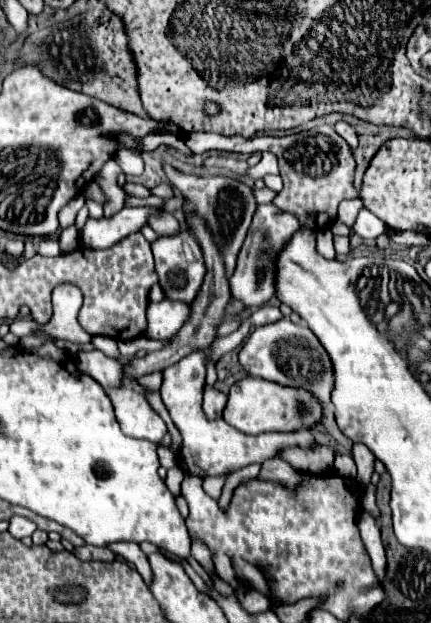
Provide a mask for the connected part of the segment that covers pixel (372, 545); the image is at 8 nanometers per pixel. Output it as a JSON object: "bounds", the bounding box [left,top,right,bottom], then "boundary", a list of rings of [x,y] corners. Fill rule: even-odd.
{"bounds":[358,513,386,579],"boundary":[[[360,513],[358,517],[358,529],[360,529],[360,537],[362,543],[366,545],[366,551],[372,559],[372,567],[376,571],[376,575],[382,579],[384,575],[384,563],[386,563],[386,555],[384,555],[384,547],[380,543],[380,529],[376,525],[376,521],[368,515],[368,513]]]}

